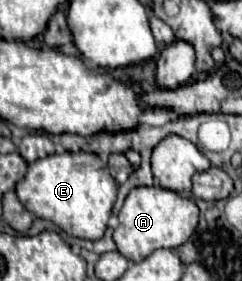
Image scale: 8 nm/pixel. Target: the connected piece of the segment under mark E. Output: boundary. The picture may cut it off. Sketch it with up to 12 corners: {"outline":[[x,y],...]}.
{"outline":[[90,152],[28,164],[18,200],[98,240],[118,184]]}

